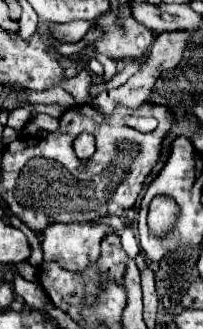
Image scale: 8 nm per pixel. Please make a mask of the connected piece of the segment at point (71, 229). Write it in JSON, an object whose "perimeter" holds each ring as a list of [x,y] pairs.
{"perimeter":[[[51,224],[41,232],[43,262],[59,262],[65,270],[85,272],[99,260],[99,242],[115,232],[105,224]]]}

